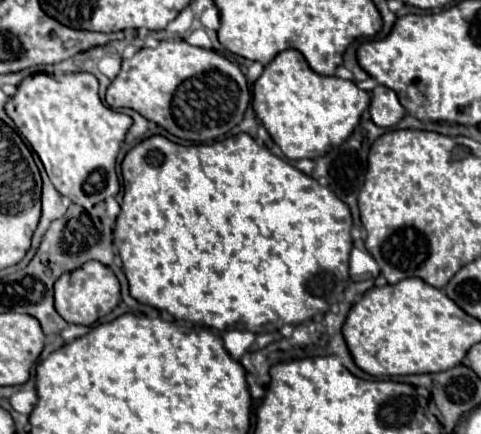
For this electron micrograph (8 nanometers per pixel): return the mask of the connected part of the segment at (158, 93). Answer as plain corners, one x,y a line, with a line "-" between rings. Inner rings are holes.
147,36
145,47
122,61
122,71
106,91
106,103
112,109
128,107
138,111
178,139
208,143
226,135
242,121
250,93
244,73
220,53
192,47
182,39
160,41

